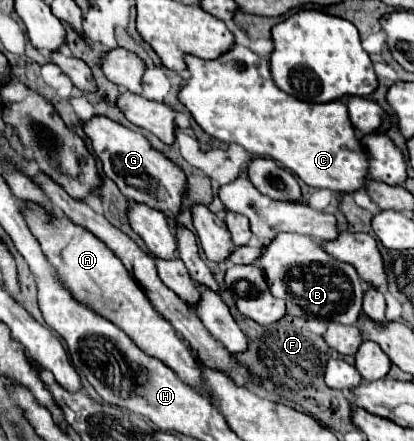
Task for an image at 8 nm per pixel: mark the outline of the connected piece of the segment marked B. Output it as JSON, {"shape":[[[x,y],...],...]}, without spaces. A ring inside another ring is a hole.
{"shape":[[[279,234],[271,246],[263,248],[257,266],[265,270],[267,284],[277,298],[287,302],[287,314],[301,318],[317,318],[323,322],[339,322],[343,326],[355,324],[361,316],[361,302],[365,284],[351,264],[339,262],[325,252],[325,248],[311,236]]]}

